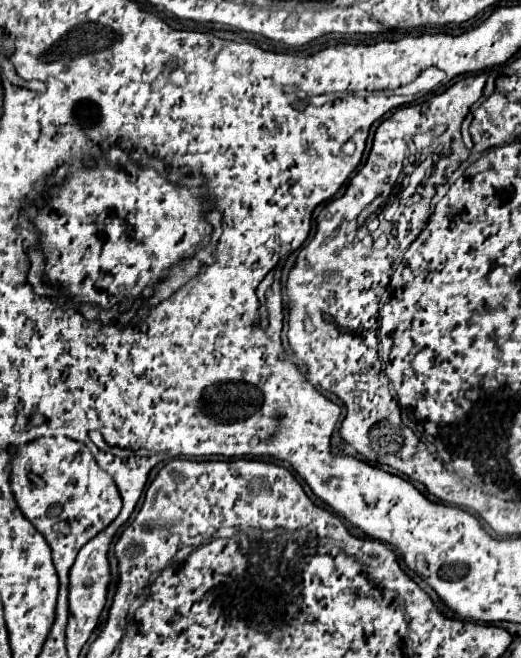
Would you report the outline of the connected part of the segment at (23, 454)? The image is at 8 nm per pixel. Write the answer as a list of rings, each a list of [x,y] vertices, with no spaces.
[[[68,437],[34,439],[14,449],[10,459],[10,487],[24,517],[46,537],[60,577],[58,613],[68,611],[68,573],[82,545],[106,529],[122,509],[122,499],[114,479],[98,467],[82,441]]]

